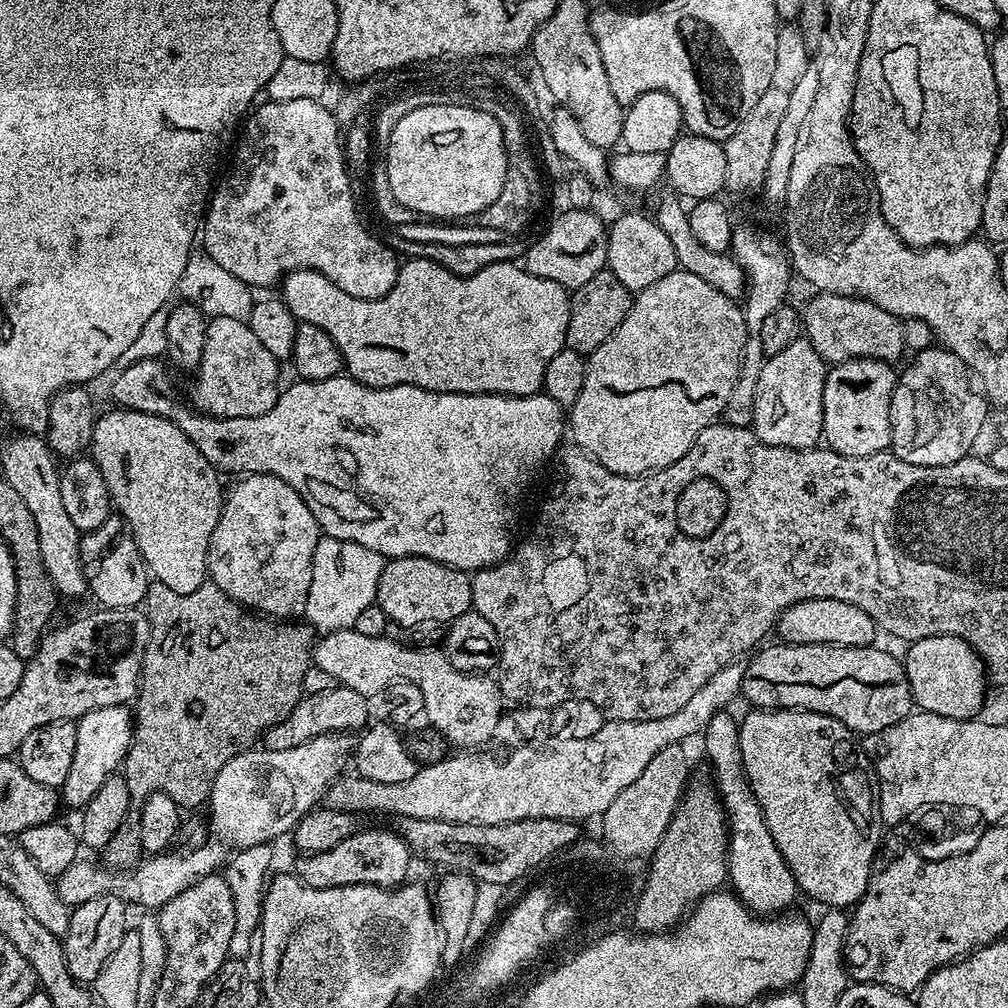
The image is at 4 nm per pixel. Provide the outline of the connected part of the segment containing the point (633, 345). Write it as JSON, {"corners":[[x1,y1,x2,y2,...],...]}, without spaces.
{"corners":[[683,270,666,274,666,278,658,278,654,286,646,286,646,290,635,293,630,314,622,318,622,326,618,326,618,330,614,330,614,334,606,338,606,342,602,342,602,346,598,346,598,350,594,350,586,358,582,394,578,394,578,402,571,404,566,416,570,430,572,426,572,436,576,439,573,440,575,447,581,448,616,476,646,476,649,472,656,472,660,468,678,462,678,458,682,458,682,454,690,450,694,438,698,438,701,430,721,419,726,402,730,402,734,382,738,382,742,354,748,338,744,310,737,301,726,298,726,294,718,294,714,286,709,286,707,282,702,282,702,278]]}

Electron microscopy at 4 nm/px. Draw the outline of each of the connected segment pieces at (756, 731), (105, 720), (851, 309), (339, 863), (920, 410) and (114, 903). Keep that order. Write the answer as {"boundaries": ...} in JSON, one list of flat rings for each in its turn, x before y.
{"boundaries":[[[773,708,771,710,752,710,749,711,749,716,745,718,745,720,741,719,739,721,740,726,740,749,742,750,742,762,744,763,744,775,748,777,748,781,750,782,750,786,754,790,754,794,758,798,758,802,760,803,760,808,764,811,764,817,766,818,766,826,770,830,770,838,774,838,774,846,778,846,778,850,782,854,782,858,786,858,786,866,790,866,790,870,794,874,794,878,796,879,796,887,799,889,801,893,804,892,809,896,812,900,817,900,820,904,825,904,823,907,828,910,848,910,855,906,856,903,864,897,864,891,866,890,866,886,872,880,872,874,874,871,874,865,872,863,876,860,876,847,880,844,880,828,881,825,878,823,878,804,874,799,874,784,868,781,868,772,866,769,860,765,860,752,861,749,858,747,856,749,856,744,854,741,854,733,847,728,842,722,838,722,834,718,830,718,829,716,823,716,822,714,818,714,817,712,798,712,795,708]],[[128,704,118,706,102,706,98,710,90,710,79,720,75,721,76,741,74,742,74,762,70,762,70,774,66,774,66,782,62,789,62,800,76,810,83,809,90,802,94,794,106,782,108,776,113,775,123,765,124,755,128,753,128,747,132,741,132,725,134,723,134,712]],[[816,294,808,309,803,309,802,328,814,350,829,365,841,364,844,360,896,362,906,352,904,326,898,317,860,296]],[[361,827,350,838,338,842,334,850,313,856,301,855,294,868,300,881,311,888,333,888,373,884,379,888,395,888,407,881,410,853,406,842,395,830]],[[939,346,919,351,910,366,897,377,890,404,891,451,911,465,940,466,969,455,986,420,987,399,973,386,970,373,957,355]],[[117,896,90,898,90,902,82,902,71,909,69,928,63,934,62,943,68,973,73,980,88,986,102,974,102,966,110,962,110,954,118,950,118,942,122,942,125,932,129,931,127,910,125,901]]]}

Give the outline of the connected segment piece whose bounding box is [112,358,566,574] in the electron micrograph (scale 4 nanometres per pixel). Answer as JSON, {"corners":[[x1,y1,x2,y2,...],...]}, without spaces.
{"corners":[[156,358,139,360,129,368,117,371,116,381,112,384,112,396,117,405,130,410,138,410,146,414,154,414,174,422,198,450,216,468,217,473,236,472,235,474,251,474,253,472,268,472,271,476,282,478,310,506,310,514,318,522,324,536,333,536,339,540,349,540,358,546,366,546,366,550,374,550,378,555,391,558,393,556,425,556,434,562,442,562,451,568,460,568,469,574,489,568,504,559,513,547,512,519,516,516,516,503,524,492,524,484,531,482,534,474,549,460,555,452,561,438,562,428,566,426,563,407,554,402,543,392,530,396,495,396,494,394,458,394,457,392,431,392,418,386,399,384,389,388,368,388,359,380,352,379,347,374,341,374,325,380,297,379,281,391,276,404,266,414,258,414,250,418,218,418,206,416,203,412,187,403,176,401,176,392,172,389,172,380,168,377,169,369,160,365]]}

